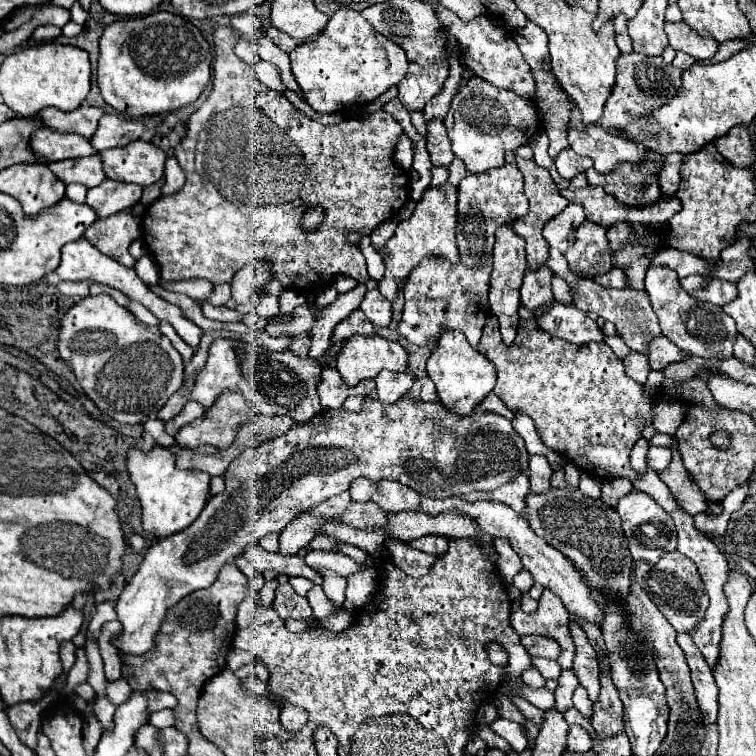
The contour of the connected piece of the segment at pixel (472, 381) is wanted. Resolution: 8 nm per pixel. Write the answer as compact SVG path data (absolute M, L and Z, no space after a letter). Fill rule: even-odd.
M445 330L437 342L437 348L429 356L429 378L435 382L443 406L453 414L467 416L493 390L497 372L495 366L481 352L469 346L461 332Z

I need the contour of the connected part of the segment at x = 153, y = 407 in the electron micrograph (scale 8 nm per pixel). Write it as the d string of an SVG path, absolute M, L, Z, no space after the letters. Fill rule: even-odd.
M107 294L87 296L67 310L59 324L59 354L67 364L71 364L83 392L95 402L95 406L121 424L139 424L159 412L183 382L183 360L171 346L169 338L163 336L159 328L141 324L127 308L119 306Z

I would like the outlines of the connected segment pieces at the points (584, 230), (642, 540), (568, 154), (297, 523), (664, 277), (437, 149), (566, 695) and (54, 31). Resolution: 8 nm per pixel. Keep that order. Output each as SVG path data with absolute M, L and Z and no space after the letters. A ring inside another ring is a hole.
M583 222L575 232L575 244L565 252L571 272L579 276L595 276L613 268L613 252L607 242L607 228Z
M633 490L617 502L615 510L623 520L623 530L625 530L629 550L631 550L631 556L635 562L647 560L649 564L655 564L655 562L659 562L661 554L677 548L677 532L675 532L675 524L673 524L671 516L649 494ZM661 530L663 530L663 534L661 534Z
M565 148L557 158L555 158L555 166L557 166L557 172L561 174L561 178L565 180L571 180L573 176L585 172L587 168L591 168L591 158L583 158L579 154L575 154L571 148Z
M309 512L299 514L283 532L279 534L279 552L283 556L293 556L301 548L305 548L317 534L319 526L323 526L329 520L321 520Z
M651 264L647 268L645 288L651 300L651 306L659 318L661 334L667 336L675 346L679 346L689 356L701 356L701 358L717 358L727 360L733 358L733 344L737 340L737 328L735 320L723 312L721 306L699 302L693 296L689 296L681 284L675 270L667 266L655 266Z
M433 120L427 124L427 152L431 156L433 166L449 166L455 158L451 152L451 144L447 138L447 130L441 120Z
M563 670L559 680L557 680L557 690L555 690L555 708L561 712L561 710L567 710L573 706L571 702L571 696L575 692L575 688L579 686L573 670Z
M39 26L33 32L35 42L49 42L49 40L55 40L57 36L61 36L61 28L59 26Z

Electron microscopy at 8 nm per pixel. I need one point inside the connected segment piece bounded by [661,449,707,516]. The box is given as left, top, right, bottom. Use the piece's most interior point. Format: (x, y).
(681, 485)

